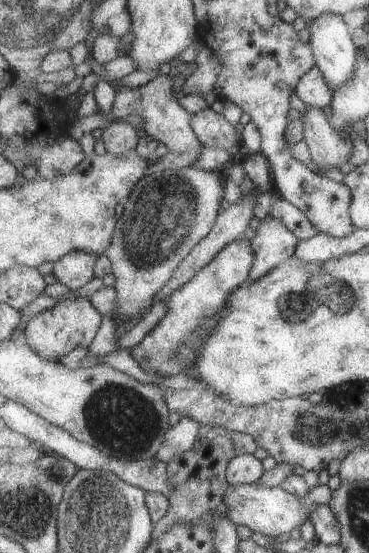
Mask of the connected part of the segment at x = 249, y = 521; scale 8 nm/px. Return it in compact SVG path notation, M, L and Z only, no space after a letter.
M230 484L225 495L225 508L229 509L229 517L238 525L247 525L254 532L259 531L267 536L277 537L296 527L302 527L306 520L311 521L313 511L319 505L333 501L334 490L327 485L314 488L306 498L290 493L284 486L266 487L260 484Z

